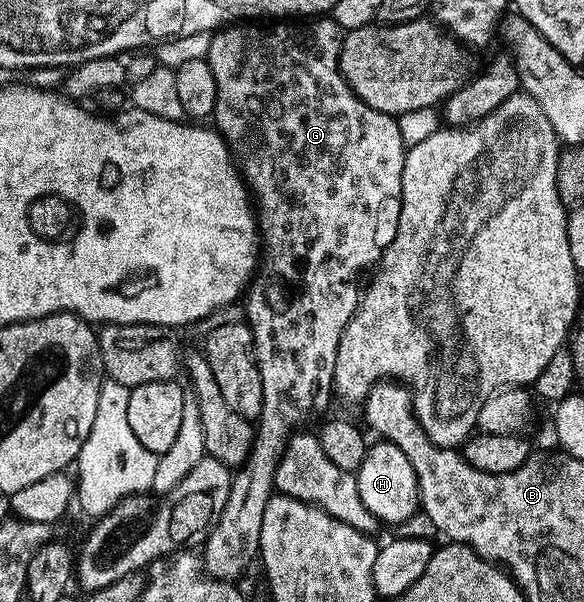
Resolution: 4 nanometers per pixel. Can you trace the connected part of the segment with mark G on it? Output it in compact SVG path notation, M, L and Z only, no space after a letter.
M320 16L315 20L276 20L271 24L228 24L215 31L210 40L207 62L214 74L216 85L216 108L214 111L215 129L224 137L224 143L232 152L232 161L240 171L244 185L250 191L254 203L256 221L262 243L262 261L246 290L242 305L246 315L246 325L252 330L252 345L256 347L256 363L262 376L262 412L258 425L254 430L252 450L244 465L233 473L230 484L230 496L226 500L226 508L222 508L222 516L218 524L202 543L202 561L204 569L212 578L236 580L236 577L247 568L259 555L260 536L262 534L262 512L266 504L274 497L274 479L276 469L288 446L288 440L301 429L303 422L312 422L328 406L328 400L334 396L334 364L338 360L338 344L342 340L342 332L346 324L356 314L362 297L361 287L356 287L360 273L369 266L375 267L384 253L385 246L394 240L394 232L398 232L398 216L402 208L402 168L406 145L402 132L399 131L397 119L391 114L383 114L370 104L366 104L352 91L350 84L340 71L340 44L342 29L331 16Z

